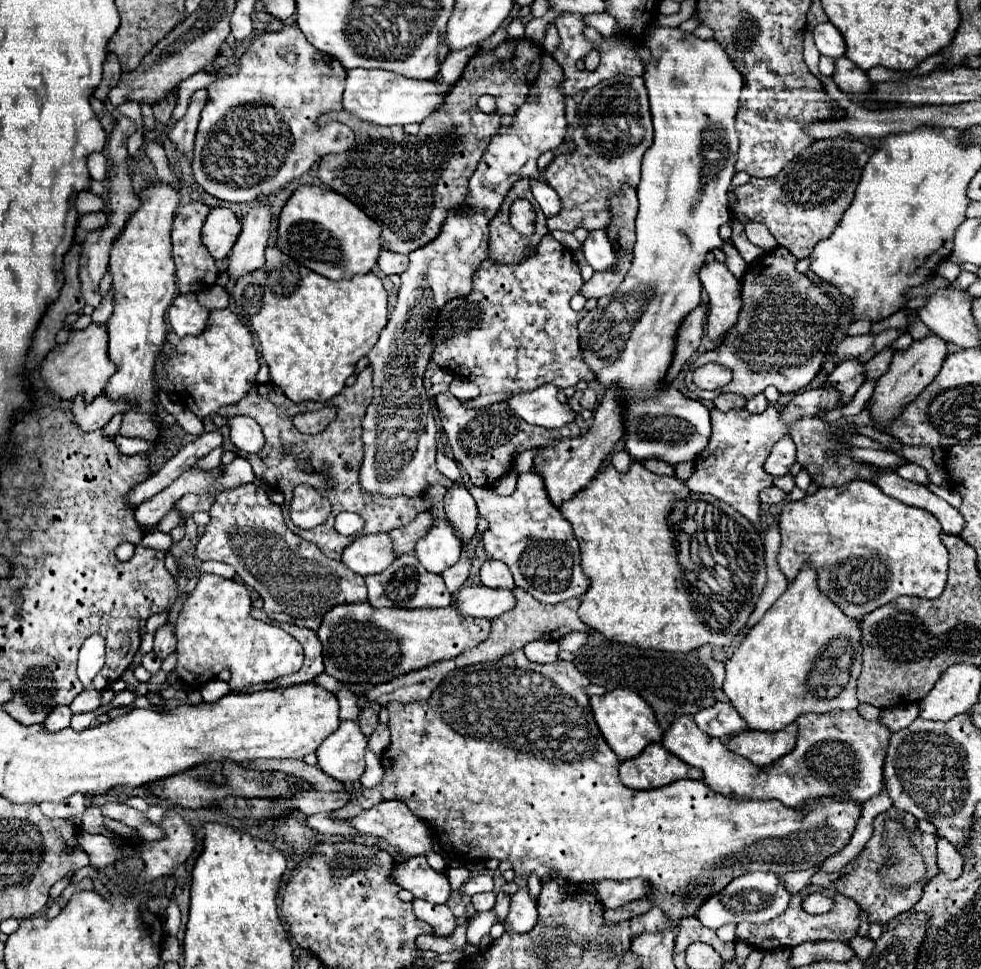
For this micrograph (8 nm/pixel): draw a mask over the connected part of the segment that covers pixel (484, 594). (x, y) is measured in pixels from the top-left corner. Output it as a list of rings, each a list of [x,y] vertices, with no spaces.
[[[470,585],[462,587],[454,595],[452,607],[466,617],[486,617],[486,619],[496,619],[504,611],[512,609],[516,603],[512,591],[498,591],[498,589],[488,589],[482,585]]]

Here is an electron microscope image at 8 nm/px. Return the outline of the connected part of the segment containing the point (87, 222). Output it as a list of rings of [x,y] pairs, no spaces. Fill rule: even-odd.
[[[96,211],[96,213],[84,213],[84,215],[80,215],[78,225],[80,225],[82,229],[86,229],[86,231],[92,231],[92,229],[104,227],[104,225],[106,225],[106,213],[104,213],[104,211]]]

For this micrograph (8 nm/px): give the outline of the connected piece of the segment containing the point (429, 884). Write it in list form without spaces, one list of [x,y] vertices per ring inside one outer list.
[[[422,857],[406,859],[404,863],[396,865],[392,879],[398,887],[408,889],[414,893],[414,897],[426,899],[430,903],[446,903],[452,893],[448,877],[434,871]]]

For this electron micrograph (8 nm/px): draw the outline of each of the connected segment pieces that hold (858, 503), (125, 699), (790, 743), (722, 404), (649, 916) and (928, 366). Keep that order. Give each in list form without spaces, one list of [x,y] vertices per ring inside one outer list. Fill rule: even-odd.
[[[858,479],[838,489],[822,487],[816,493],[806,495],[802,501],[784,503],[780,513],[780,533],[782,547],[778,561],[786,579],[792,581],[800,571],[800,565],[810,561],[822,577],[818,579],[820,591],[840,605],[846,615],[856,619],[862,619],[876,607],[882,607],[902,595],[936,599],[946,587],[948,551],[940,541],[940,521],[926,509],[910,507],[894,497],[888,497],[878,485],[868,481]]]
[[[124,689],[124,691],[116,693],[116,697],[112,699],[112,703],[108,703],[108,705],[102,705],[102,707],[108,707],[108,711],[110,711],[110,709],[114,709],[114,707],[120,707],[120,705],[130,705],[132,701],[134,701],[134,693],[132,693],[132,691],[128,691],[128,689]]]
[[[790,723],[782,731],[744,731],[726,739],[728,751],[750,759],[754,765],[770,765],[784,757],[796,745],[796,723]]]
[[[720,393],[714,399],[714,407],[720,411],[730,411],[730,409],[744,409],[746,407],[746,399],[742,399],[740,395],[728,395],[728,393]]]
[[[652,907],[648,913],[638,915],[638,919],[630,919],[630,925],[632,925],[632,937],[636,937],[642,931],[660,931],[670,927],[672,923],[666,919],[666,915],[658,907]]]
[[[930,333],[924,339],[912,341],[912,345],[908,349],[896,351],[894,359],[890,363],[890,369],[878,379],[874,395],[872,395],[872,413],[874,413],[876,423],[886,425],[888,421],[892,421],[902,411],[902,407],[918,395],[918,391],[922,391],[928,383],[932,383],[934,377],[938,375],[946,355],[948,355],[948,343],[942,337],[938,337],[936,333]]]

